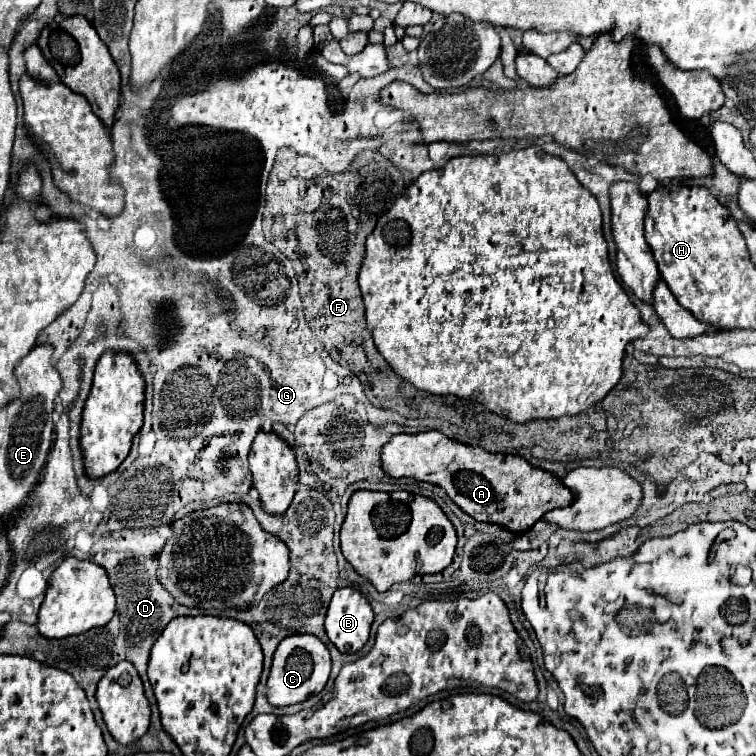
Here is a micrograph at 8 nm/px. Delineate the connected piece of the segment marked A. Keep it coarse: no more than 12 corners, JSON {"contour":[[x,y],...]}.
{"contour":[[442,432],[396,434],[382,470],[526,532],[572,502],[550,472]]}

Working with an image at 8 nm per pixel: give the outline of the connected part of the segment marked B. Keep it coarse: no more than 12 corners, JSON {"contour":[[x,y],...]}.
{"contour":[[338,588],[326,634],[340,652],[358,652],[374,612],[356,588]]}

